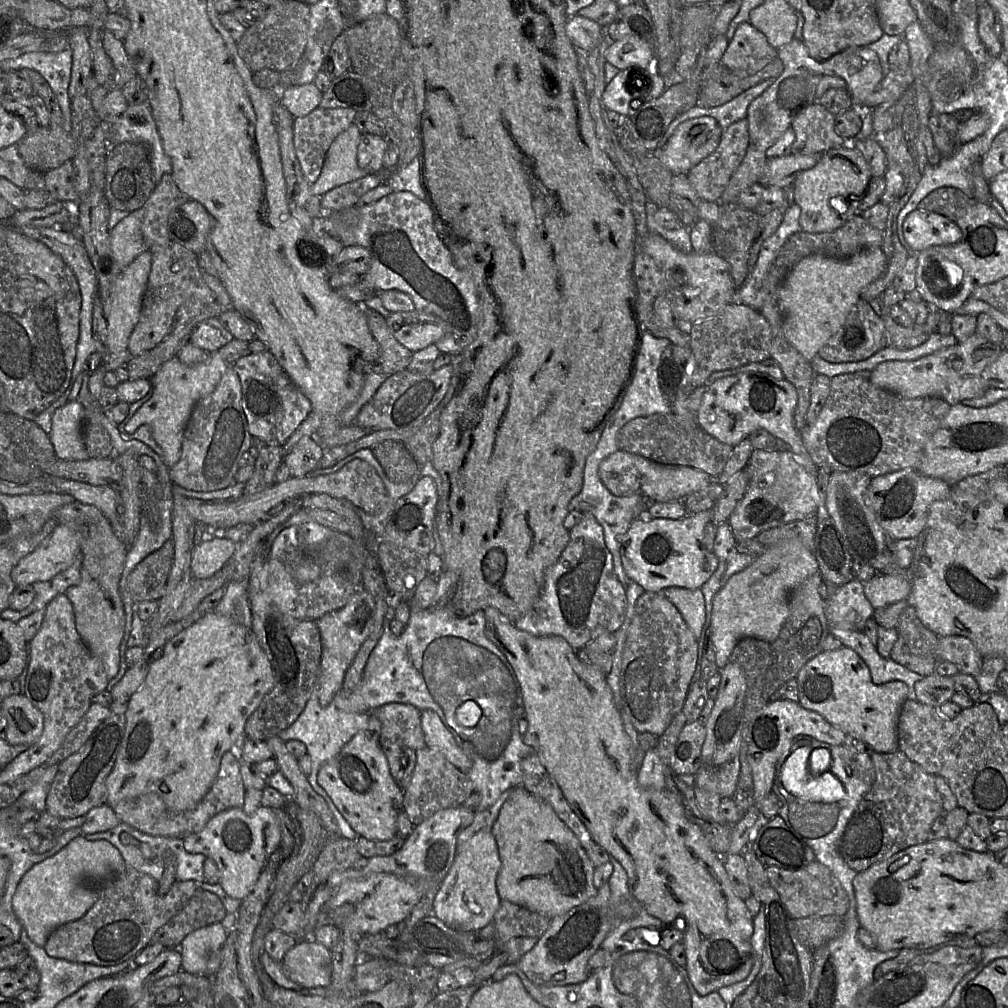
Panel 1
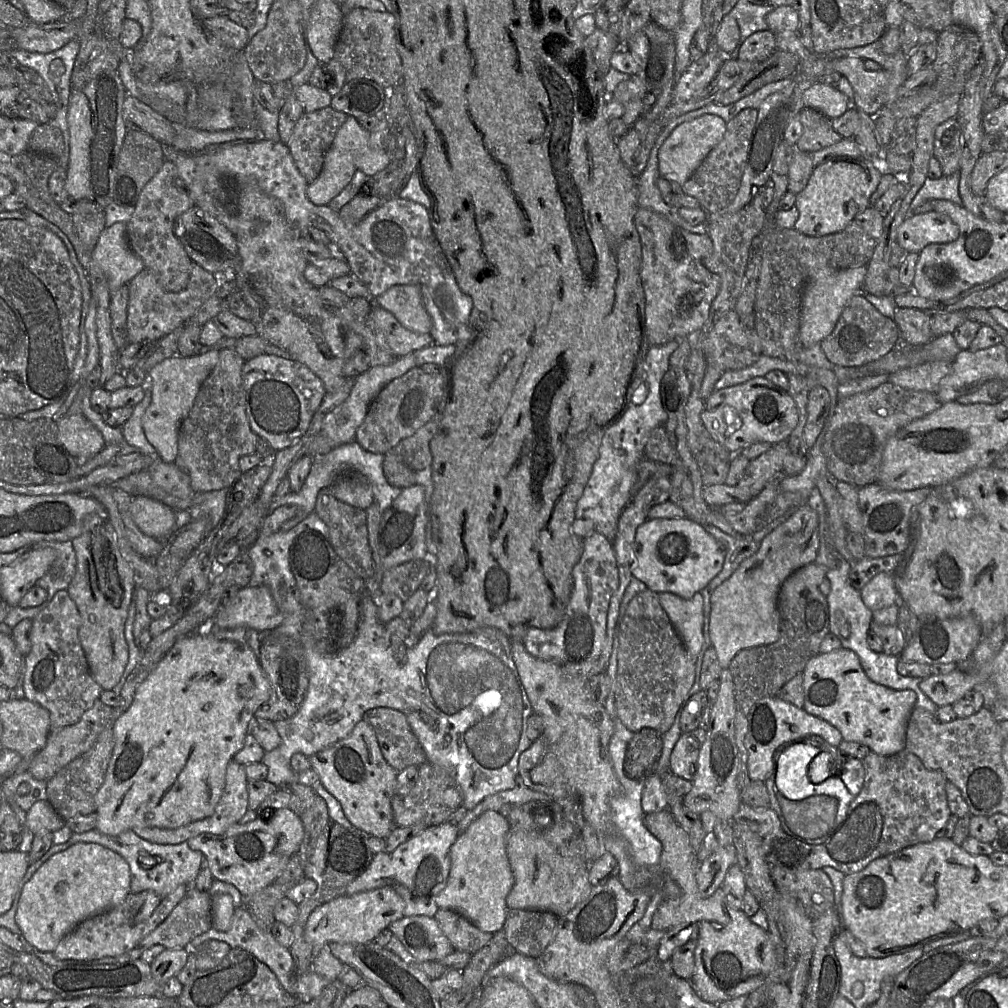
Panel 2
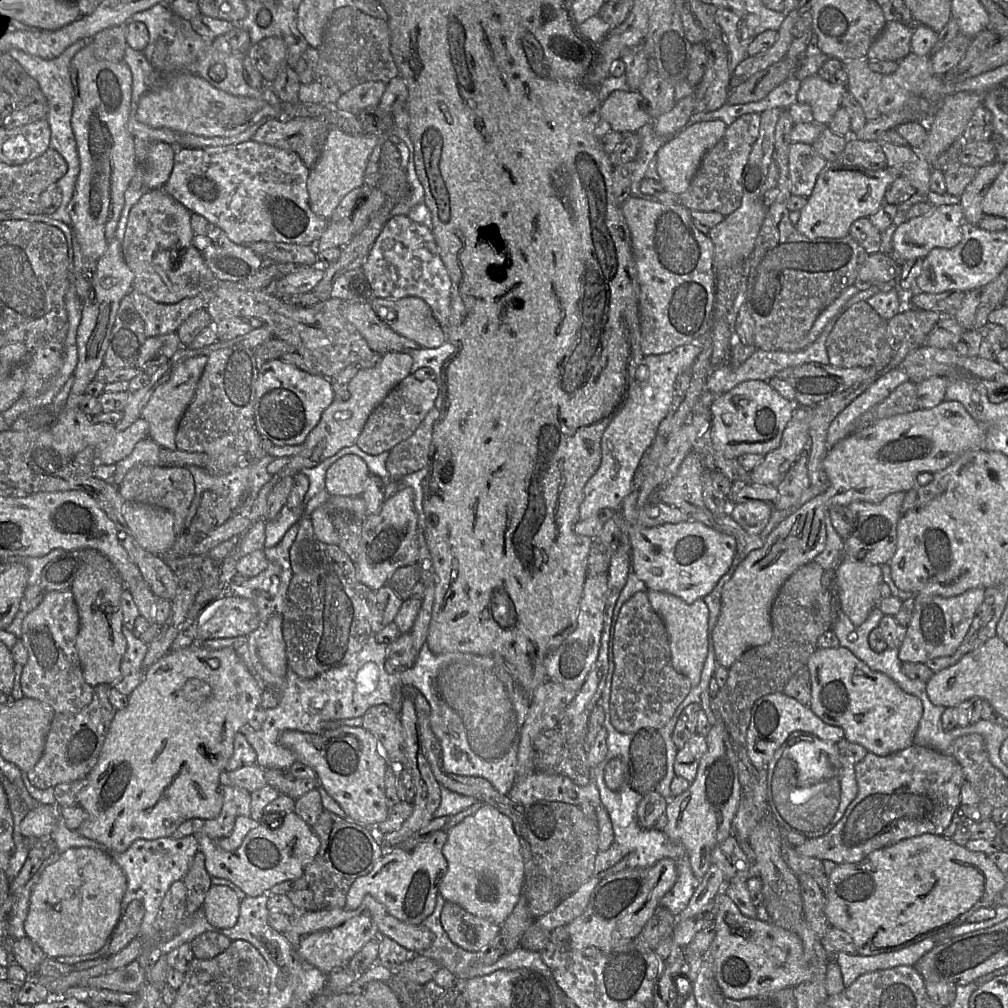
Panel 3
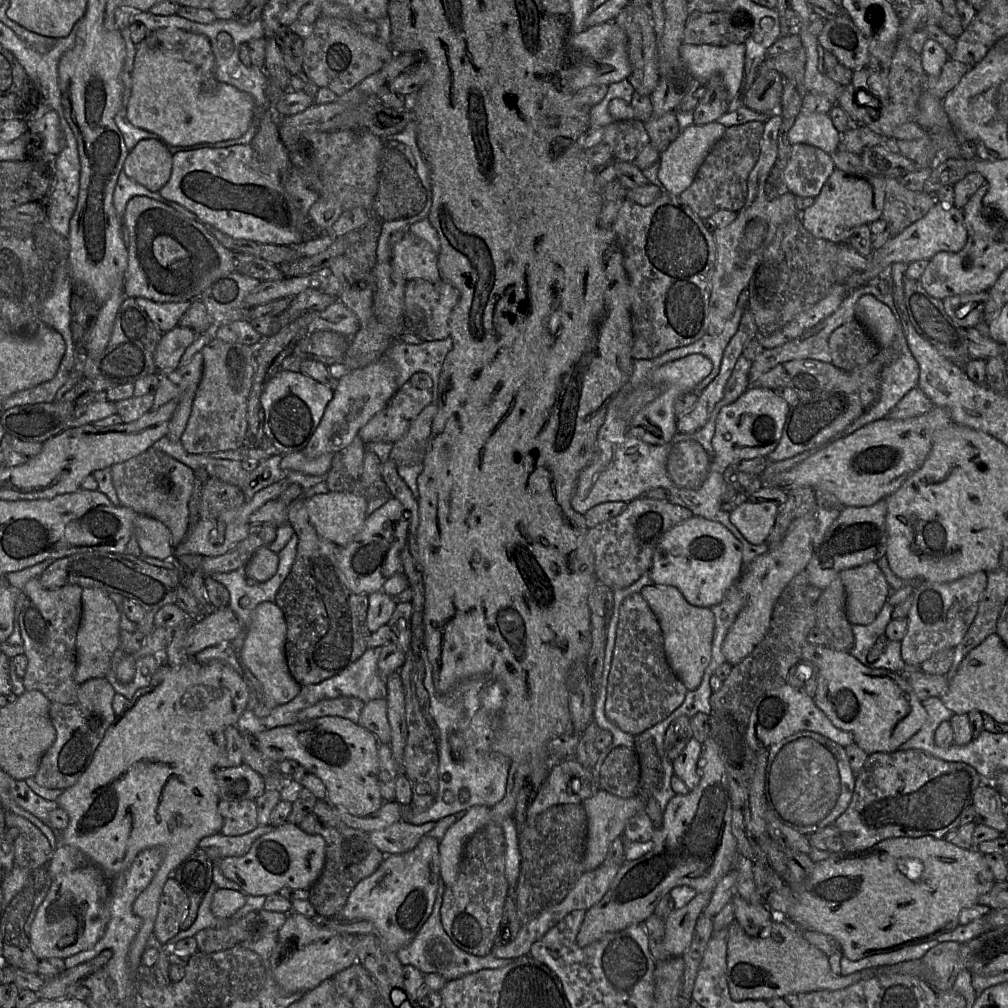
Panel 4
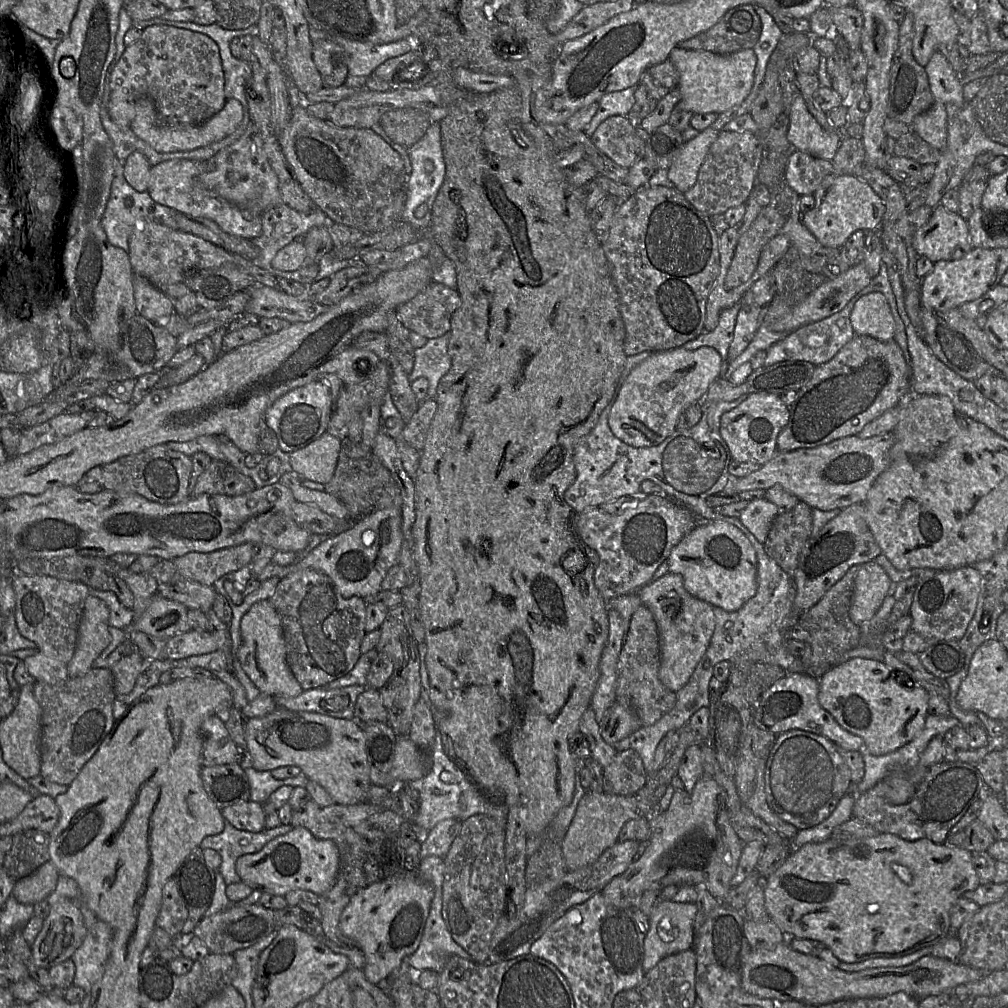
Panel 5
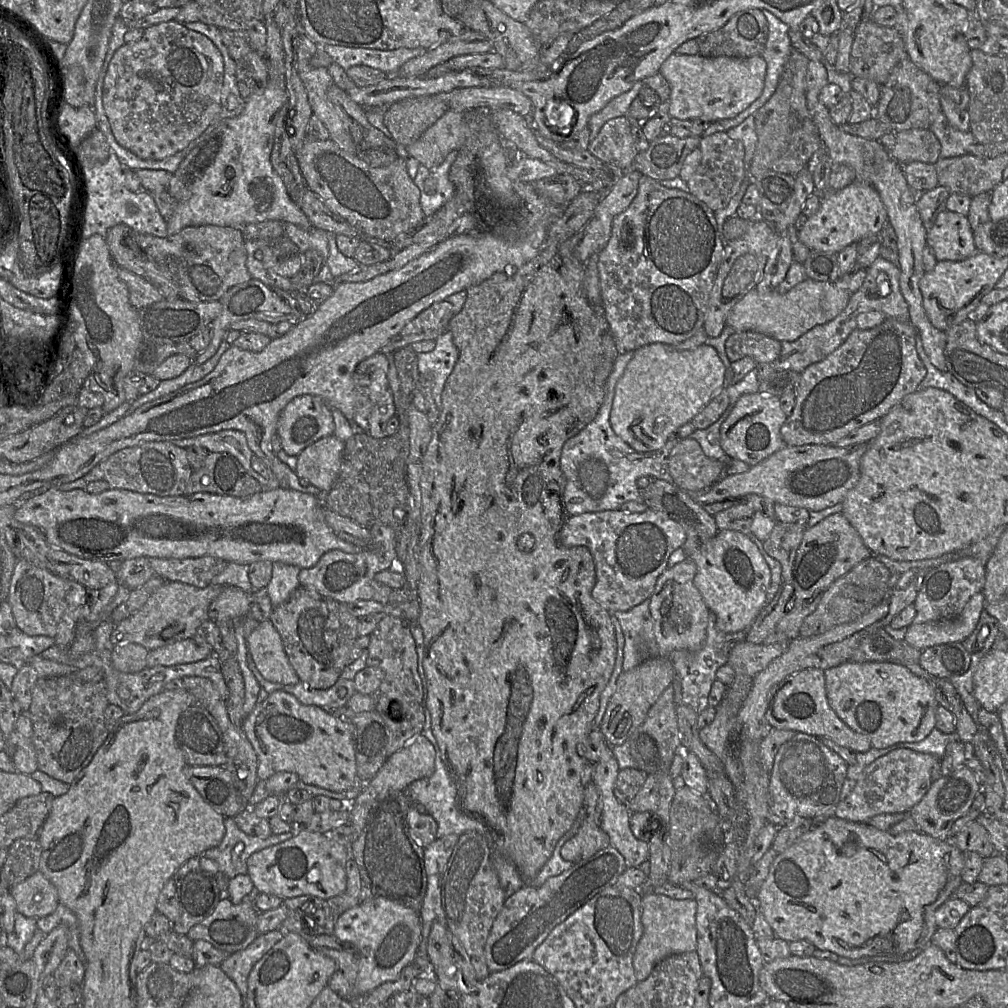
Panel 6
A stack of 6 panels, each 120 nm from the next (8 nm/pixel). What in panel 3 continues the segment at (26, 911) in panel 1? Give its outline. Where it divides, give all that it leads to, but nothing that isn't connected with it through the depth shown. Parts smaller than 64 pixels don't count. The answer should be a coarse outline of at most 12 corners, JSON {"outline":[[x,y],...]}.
{"outline":[[70,848],[31,892],[26,937],[54,959],[95,953],[127,877]]}

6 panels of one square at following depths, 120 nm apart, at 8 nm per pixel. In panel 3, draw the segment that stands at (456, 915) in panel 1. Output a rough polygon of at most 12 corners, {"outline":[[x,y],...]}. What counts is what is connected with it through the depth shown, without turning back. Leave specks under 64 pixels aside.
{"outline":[[511,819],[447,831],[444,900],[501,926],[525,880]]}

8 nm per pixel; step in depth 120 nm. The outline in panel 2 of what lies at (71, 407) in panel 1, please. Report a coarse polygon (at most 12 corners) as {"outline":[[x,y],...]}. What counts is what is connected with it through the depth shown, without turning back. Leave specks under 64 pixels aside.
{"outline":[[82,414],[55,419],[58,439],[78,465],[105,446]]}

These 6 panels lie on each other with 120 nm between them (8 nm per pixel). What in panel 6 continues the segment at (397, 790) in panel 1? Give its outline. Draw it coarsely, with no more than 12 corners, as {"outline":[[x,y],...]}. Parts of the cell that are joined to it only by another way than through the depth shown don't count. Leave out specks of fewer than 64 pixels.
{"outline":[[278,690],[242,728],[258,781],[359,784],[355,728]]}

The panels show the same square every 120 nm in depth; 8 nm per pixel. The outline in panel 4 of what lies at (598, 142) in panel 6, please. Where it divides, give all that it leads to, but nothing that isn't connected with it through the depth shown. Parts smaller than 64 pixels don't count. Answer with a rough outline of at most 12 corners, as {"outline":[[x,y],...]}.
{"outline":[[637,118],[603,127],[603,142],[619,161],[633,162],[650,143]]}

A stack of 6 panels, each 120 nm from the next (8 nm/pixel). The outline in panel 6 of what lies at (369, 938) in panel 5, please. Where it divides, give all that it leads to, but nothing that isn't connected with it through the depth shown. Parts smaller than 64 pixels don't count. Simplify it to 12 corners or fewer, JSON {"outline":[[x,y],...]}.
{"outline":[[379,897],[344,912],[352,1003],[414,962],[421,919]]}

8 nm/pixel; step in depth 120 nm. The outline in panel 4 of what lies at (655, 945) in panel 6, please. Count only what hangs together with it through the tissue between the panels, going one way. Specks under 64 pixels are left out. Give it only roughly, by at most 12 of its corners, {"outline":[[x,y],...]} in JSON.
{"outline":[[712,892],[697,893],[665,920],[665,957],[689,948]]}

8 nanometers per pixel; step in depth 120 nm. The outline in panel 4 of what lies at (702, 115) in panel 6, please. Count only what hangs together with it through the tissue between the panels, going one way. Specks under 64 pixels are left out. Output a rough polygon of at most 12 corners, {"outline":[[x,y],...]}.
{"outline":[[683,43],[692,77],[721,79],[729,101],[744,77],[745,44]]}

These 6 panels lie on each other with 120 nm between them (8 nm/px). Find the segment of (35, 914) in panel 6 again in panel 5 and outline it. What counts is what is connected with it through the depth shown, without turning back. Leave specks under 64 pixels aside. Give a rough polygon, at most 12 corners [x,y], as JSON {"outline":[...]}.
{"outline":[[49,860],[16,881],[12,895],[35,905],[54,892],[59,875]]}

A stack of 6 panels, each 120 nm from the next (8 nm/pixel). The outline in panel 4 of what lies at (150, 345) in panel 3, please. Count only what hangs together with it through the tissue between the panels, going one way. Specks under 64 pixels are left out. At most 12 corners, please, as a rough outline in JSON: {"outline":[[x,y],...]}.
{"outline":[[180,325],[164,333],[154,355],[157,373],[178,367],[198,335]]}

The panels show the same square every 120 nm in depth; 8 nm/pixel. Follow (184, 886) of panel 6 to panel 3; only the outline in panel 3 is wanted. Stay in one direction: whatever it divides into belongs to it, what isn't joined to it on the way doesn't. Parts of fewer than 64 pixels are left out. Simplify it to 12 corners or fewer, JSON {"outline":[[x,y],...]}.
{"outline":[[198,851],[181,880],[187,912],[194,914],[212,886],[205,855]]}

